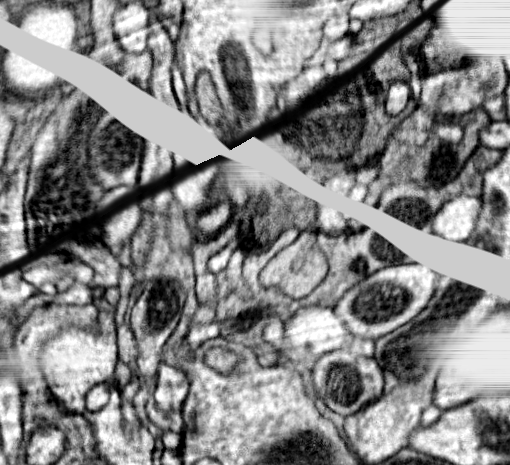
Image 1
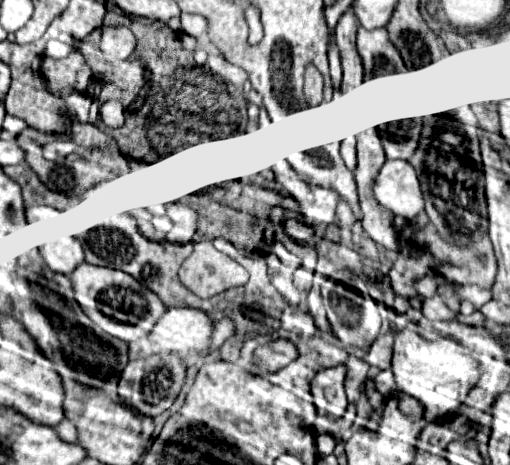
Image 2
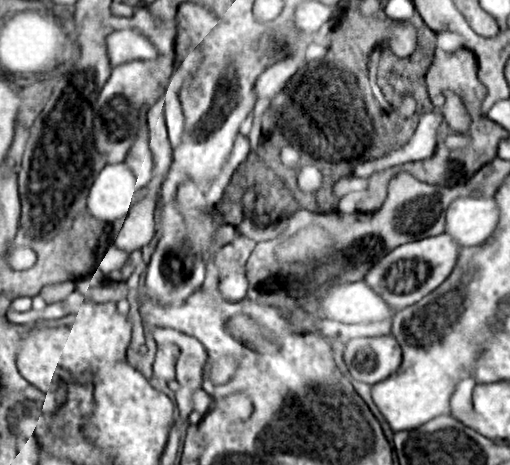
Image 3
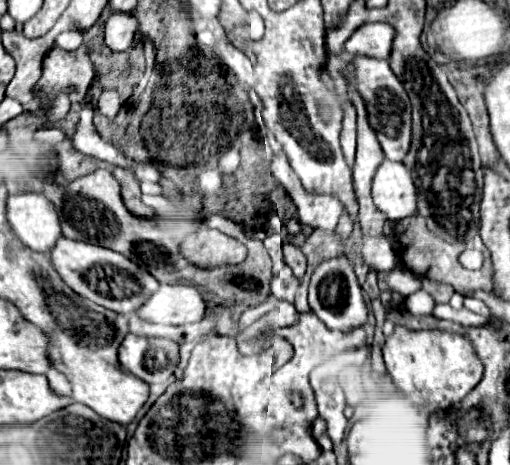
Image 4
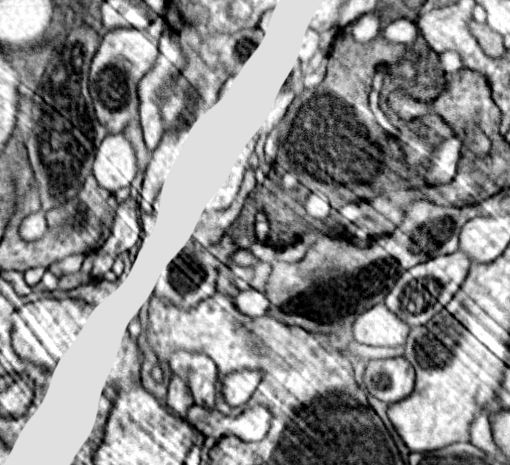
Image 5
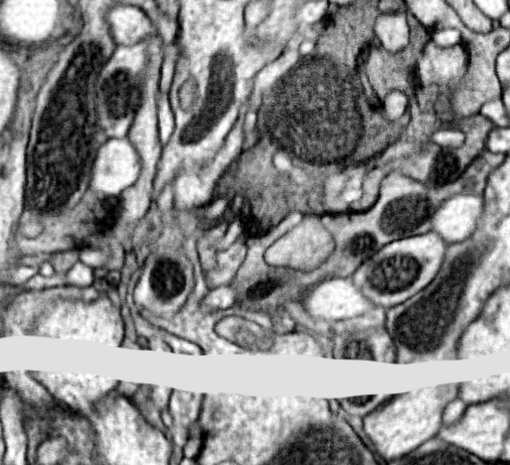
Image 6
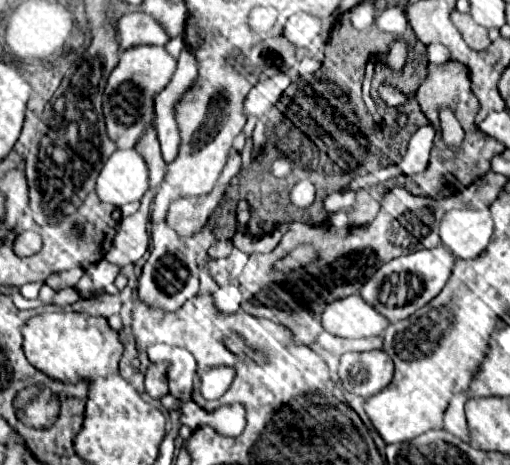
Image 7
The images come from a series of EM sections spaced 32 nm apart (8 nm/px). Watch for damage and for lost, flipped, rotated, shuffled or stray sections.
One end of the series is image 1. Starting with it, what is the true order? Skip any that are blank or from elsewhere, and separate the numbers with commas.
1, 2, 6, 4, 3, 7, 5

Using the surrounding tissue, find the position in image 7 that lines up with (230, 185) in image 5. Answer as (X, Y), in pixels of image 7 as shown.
(211, 169)

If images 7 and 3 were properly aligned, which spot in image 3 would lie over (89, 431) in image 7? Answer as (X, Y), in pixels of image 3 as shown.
(97, 418)

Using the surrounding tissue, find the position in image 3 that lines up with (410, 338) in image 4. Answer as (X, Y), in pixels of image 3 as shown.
(103, 312)

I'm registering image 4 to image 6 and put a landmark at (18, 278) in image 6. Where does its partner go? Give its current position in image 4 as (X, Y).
(485, 313)

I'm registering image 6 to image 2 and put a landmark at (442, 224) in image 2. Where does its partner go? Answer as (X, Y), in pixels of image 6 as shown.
(69, 204)

